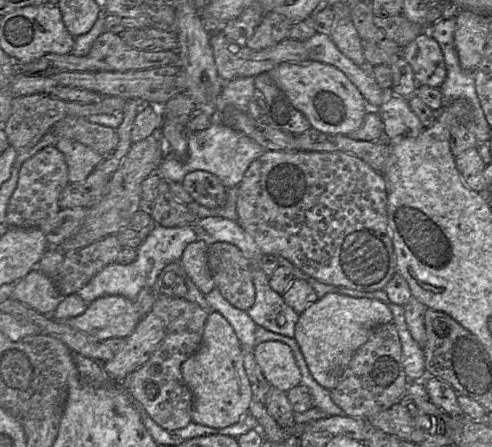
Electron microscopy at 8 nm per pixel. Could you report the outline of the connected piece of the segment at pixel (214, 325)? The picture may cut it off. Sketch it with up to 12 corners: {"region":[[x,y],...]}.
{"region":[[209,311],[181,365],[194,423],[221,429],[253,397],[243,346]]}

